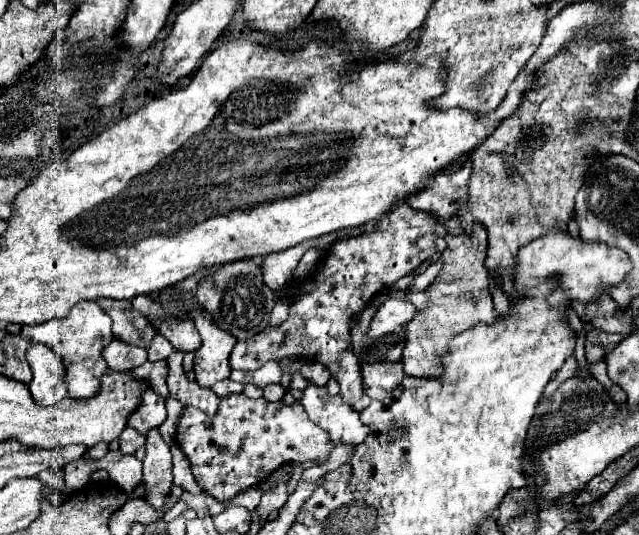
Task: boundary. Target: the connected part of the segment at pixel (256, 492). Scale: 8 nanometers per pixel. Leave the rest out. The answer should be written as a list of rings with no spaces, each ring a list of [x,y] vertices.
[[[257,485],[248,489],[248,491],[238,494],[238,496],[230,500],[223,501],[223,503],[225,503],[225,507],[240,505],[247,508],[249,511],[253,511],[253,509],[259,505],[262,495],[263,492],[260,486]]]

